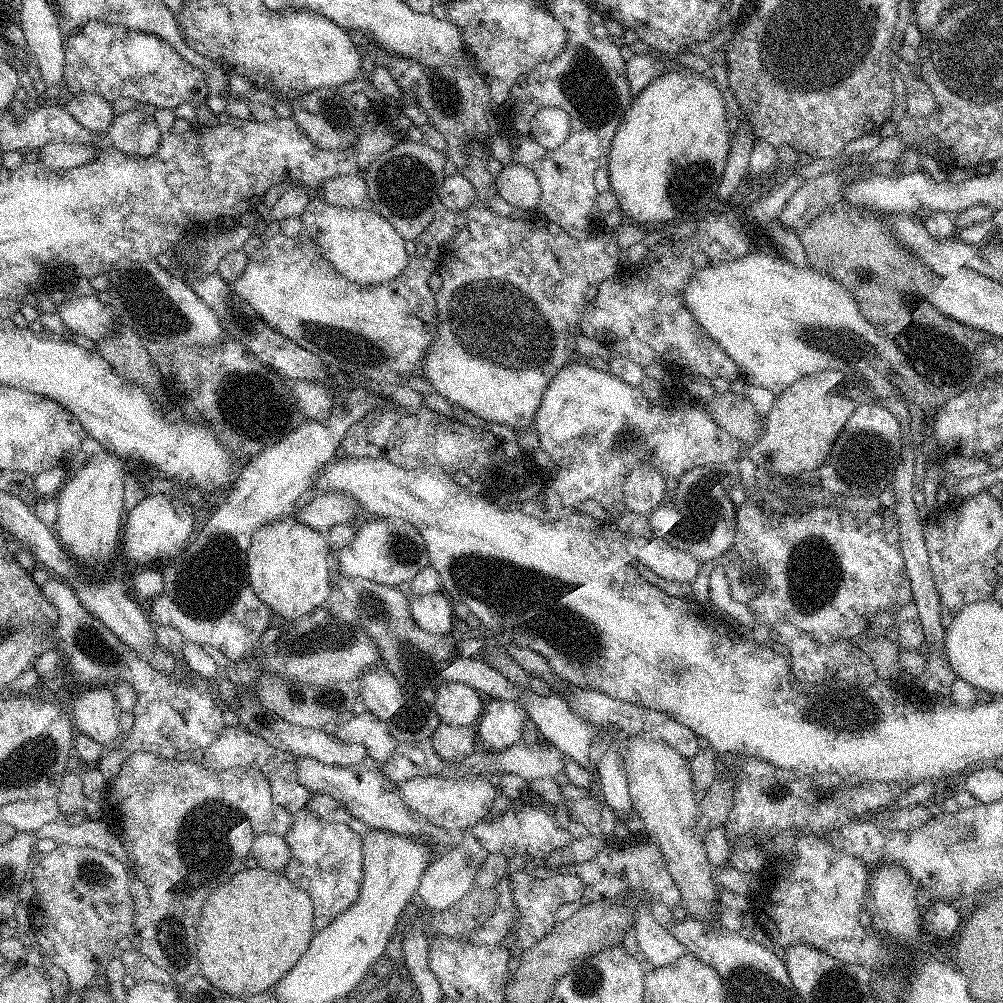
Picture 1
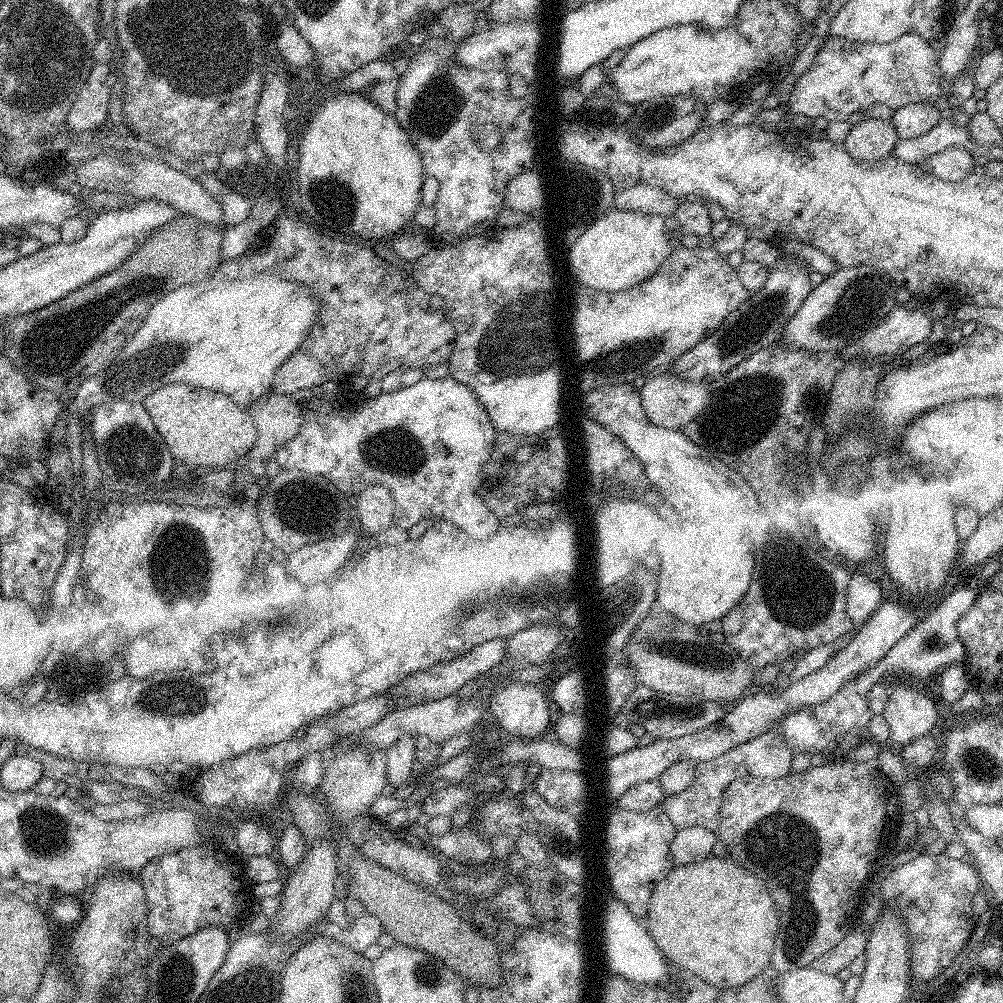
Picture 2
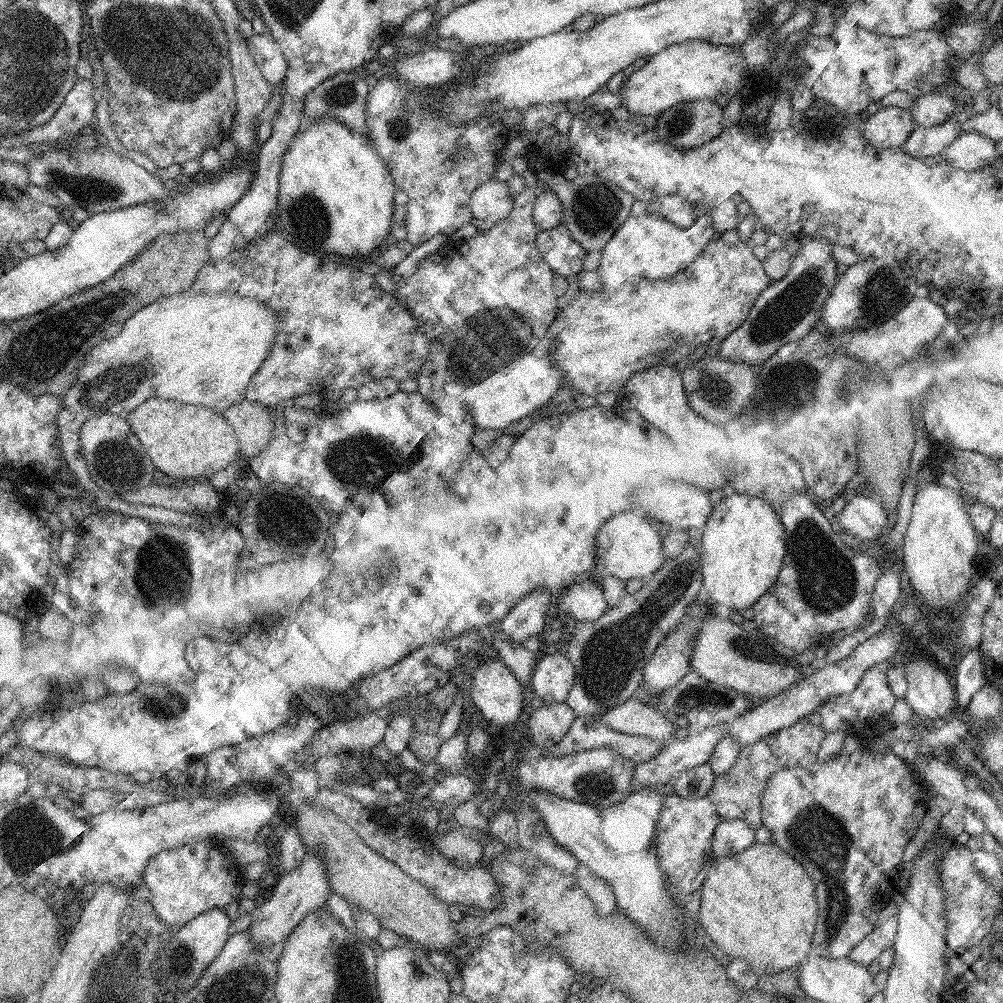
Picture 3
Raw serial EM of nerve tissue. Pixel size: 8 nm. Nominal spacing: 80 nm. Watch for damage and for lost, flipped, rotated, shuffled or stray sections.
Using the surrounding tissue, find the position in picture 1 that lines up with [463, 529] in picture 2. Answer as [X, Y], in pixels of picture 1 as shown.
[564, 519]

